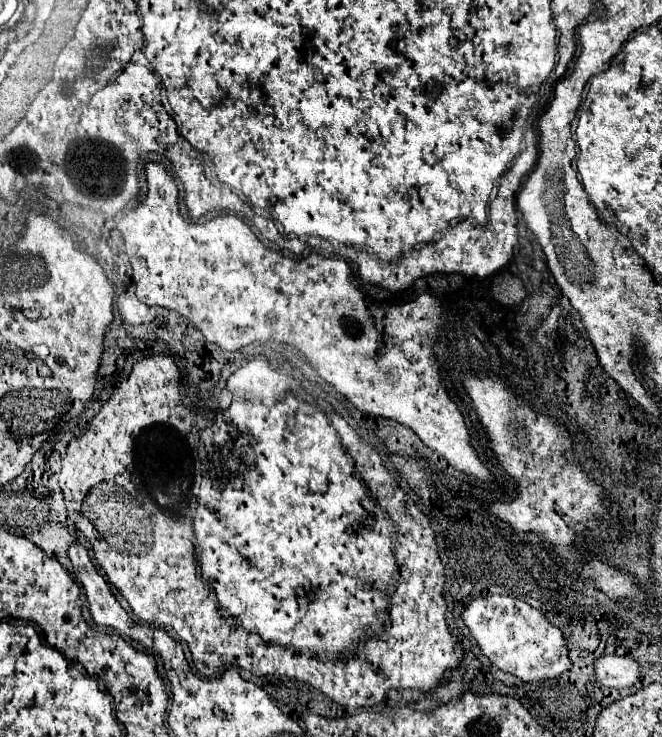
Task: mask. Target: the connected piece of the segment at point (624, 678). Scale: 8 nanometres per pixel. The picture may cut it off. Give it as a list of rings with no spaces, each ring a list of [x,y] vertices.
[[[606,655],[594,661],[594,677],[604,687],[632,687],[640,677],[640,667],[630,657]]]

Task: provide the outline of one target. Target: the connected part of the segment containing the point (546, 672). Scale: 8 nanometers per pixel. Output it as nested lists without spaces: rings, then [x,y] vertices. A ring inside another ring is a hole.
[[[488,595],[488,597],[478,597],[466,605],[462,611],[462,621],[470,629],[472,637],[476,639],[478,647],[482,653],[502,671],[520,677],[522,681],[540,681],[540,679],[554,679],[560,677],[571,668],[571,661],[568,659],[568,647],[562,637],[562,631],[554,625],[548,623],[548,619],[528,603],[510,597],[510,595]]]

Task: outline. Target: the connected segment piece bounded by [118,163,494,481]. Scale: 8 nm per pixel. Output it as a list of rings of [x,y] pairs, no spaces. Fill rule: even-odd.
[[[148,163],[148,165],[146,165],[146,179],[148,179],[148,195],[146,195],[146,199],[144,199],[138,207],[134,207],[132,211],[128,211],[128,213],[118,221],[118,229],[120,229],[122,235],[124,235],[126,253],[128,253],[128,257],[130,257],[132,269],[134,269],[136,297],[138,297],[140,301],[144,301],[146,305],[158,305],[158,307],[166,307],[166,309],[178,311],[180,315],[188,317],[188,319],[204,333],[206,341],[216,343],[218,347],[222,347],[222,349],[226,349],[226,351],[238,351],[238,349],[246,347],[246,345],[250,345],[250,343],[256,343],[256,341],[258,341],[258,343],[276,341],[276,343],[294,347],[294,349],[304,357],[304,361],[306,361],[326,383],[330,383],[344,399],[348,399],[348,401],[350,401],[354,407],[358,407],[360,411],[364,411],[364,413],[368,413],[368,415],[380,415],[380,417],[396,419],[398,423],[410,427],[410,429],[416,431],[416,435],[424,441],[424,445],[428,445],[430,449],[438,451],[454,469],[458,469],[458,471],[462,471],[462,473],[468,473],[468,475],[474,475],[476,479],[482,479],[482,481],[492,481],[492,479],[494,479],[494,477],[490,475],[490,471],[480,463],[476,451],[470,447],[470,437],[468,437],[468,429],[466,429],[466,425],[464,425],[464,421],[462,421],[462,413],[458,411],[456,403],[448,397],[448,393],[446,393],[446,389],[444,389],[444,385],[442,385],[442,381],[440,381],[440,377],[438,377],[438,365],[436,365],[436,359],[432,357],[432,345],[438,341],[438,329],[440,329],[440,325],[444,323],[446,307],[442,307],[436,297],[424,293],[412,301],[392,305],[386,309],[383,317],[379,319],[379,324],[375,324],[376,327],[374,327],[372,321],[370,321],[370,319],[372,319],[372,317],[370,317],[370,311],[368,311],[366,303],[362,301],[360,291],[358,291],[356,285],[354,285],[354,281],[352,281],[352,277],[350,277],[350,267],[348,267],[348,263],[346,263],[344,259],[322,257],[322,255],[316,255],[316,253],[310,253],[306,259],[300,259],[300,261],[288,259],[288,257],[284,257],[282,253],[276,253],[276,251],[264,247],[264,245],[258,241],[258,237],[252,233],[252,229],[250,229],[240,217],[236,217],[236,215],[218,215],[218,217],[214,217],[214,219],[210,219],[210,221],[206,221],[206,223],[194,223],[194,221],[190,221],[188,217],[182,217],[182,215],[180,215],[178,203],[176,203],[176,181],[172,179],[172,175],[166,173],[166,169],[164,169],[162,165],[158,165],[158,163]],[[358,307],[364,307],[364,319],[362,319],[362,321],[364,321],[366,327],[368,327],[366,331],[360,329],[362,321],[358,321],[358,313],[356,313]],[[381,326],[383,328],[382,337],[384,342],[382,343],[382,351],[378,353],[378,359],[374,359],[374,357],[376,357],[376,347],[378,347],[378,343],[380,343],[380,337],[378,337],[378,333],[376,333],[376,328],[380,331]]]

